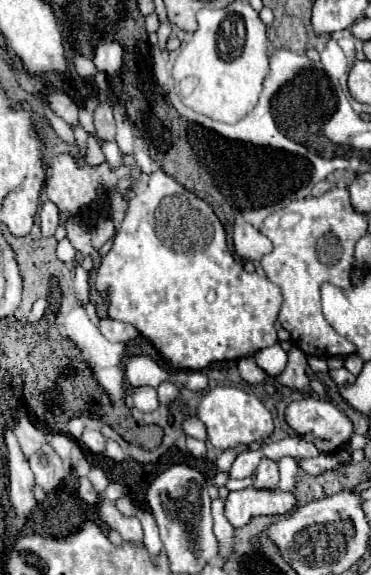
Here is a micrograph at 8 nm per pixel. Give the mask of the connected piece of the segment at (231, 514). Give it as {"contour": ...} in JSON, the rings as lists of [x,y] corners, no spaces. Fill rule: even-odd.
{"contour":[[[246,487],[230,491],[226,497],[226,517],[234,527],[242,527],[256,515],[286,515],[296,507],[296,495],[280,489]]]}

